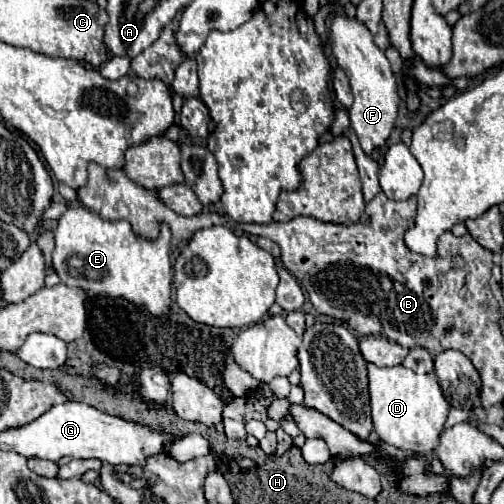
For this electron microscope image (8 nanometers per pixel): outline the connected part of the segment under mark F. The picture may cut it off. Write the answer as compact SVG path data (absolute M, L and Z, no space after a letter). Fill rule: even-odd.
M337 15L331 23L331 43L333 43L333 55L337 59L337 65L347 73L355 97L349 109L351 127L357 133L361 149L371 155L375 149L385 147L385 141L397 119L397 109L399 109L397 81L393 77L385 53L373 43L373 35L357 19L347 19L343 15Z

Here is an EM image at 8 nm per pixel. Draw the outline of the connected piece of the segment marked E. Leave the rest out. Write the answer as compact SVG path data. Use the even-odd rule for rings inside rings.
M71 205L59 219L55 229L55 249L53 249L53 269L61 277L61 283L69 287L81 287L89 293L109 295L109 297L123 297L131 303L147 309L153 315L165 317L169 313L171 303L171 233L167 225L161 225L161 235L157 241L149 243L131 233L131 225L127 221L105 221L91 209L83 205Z

